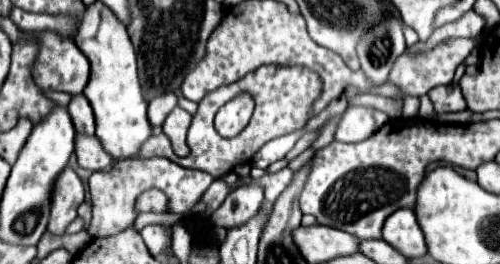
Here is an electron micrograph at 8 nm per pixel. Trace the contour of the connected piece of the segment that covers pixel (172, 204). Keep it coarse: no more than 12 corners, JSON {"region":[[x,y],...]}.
{"region":[[121,159],[93,173],[91,237],[135,221],[147,189],[185,215],[213,181],[163,159]]}

